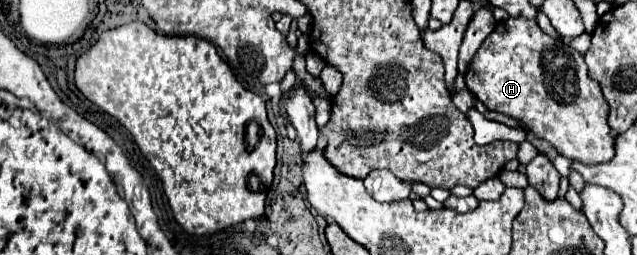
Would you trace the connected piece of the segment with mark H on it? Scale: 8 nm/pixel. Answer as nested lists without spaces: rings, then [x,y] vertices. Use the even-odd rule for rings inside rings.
[[[506,19],[498,23],[474,55],[466,83],[488,109],[522,121],[572,161],[598,165],[608,163],[616,153],[608,125],[608,103],[598,83],[588,77],[584,57],[568,43],[544,35],[534,19]]]

